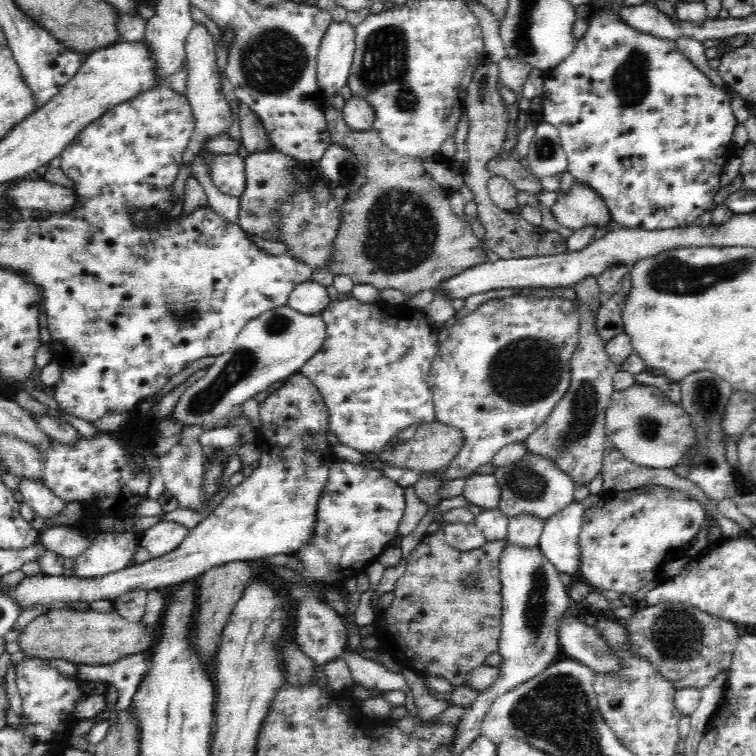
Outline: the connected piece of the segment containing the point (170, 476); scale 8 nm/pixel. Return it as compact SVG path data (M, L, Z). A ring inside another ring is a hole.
M193 424L183 426L178 441L172 446L164 456L160 457L160 468L163 474L165 490L180 502L181 508L191 508L196 510L203 504L202 478L204 478L204 448L200 444L199 438L205 433L204 426Z

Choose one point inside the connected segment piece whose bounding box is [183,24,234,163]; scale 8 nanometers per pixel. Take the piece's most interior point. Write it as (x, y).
(212, 113)

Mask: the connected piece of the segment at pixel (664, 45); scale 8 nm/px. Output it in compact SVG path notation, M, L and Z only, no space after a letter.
M618 4L601 9L600 14L590 19L589 27L568 55L555 69L546 73L543 81L543 121L553 124L559 131L561 145L565 150L569 165L568 172L574 176L579 184L587 184L591 190L597 192L609 208L611 218L620 227L656 231L672 228L685 228L693 225L696 218L710 211L714 204L714 196L721 186L720 179L724 166L735 156L735 146L732 142L733 132L737 125L732 112L731 98L724 88L716 86L678 49L676 42L660 37L653 37L648 33L634 30L615 16L614 10L620 8Z

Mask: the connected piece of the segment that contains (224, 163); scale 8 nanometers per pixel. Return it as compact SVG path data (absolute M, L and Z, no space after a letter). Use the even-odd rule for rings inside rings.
M232 154L214 155L208 164L214 186L222 194L239 197L245 188L244 158Z

